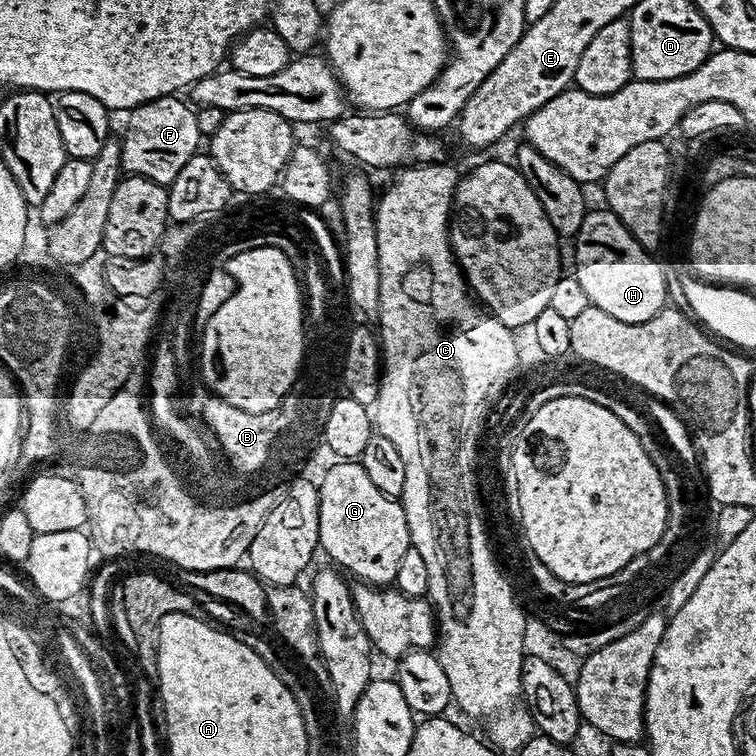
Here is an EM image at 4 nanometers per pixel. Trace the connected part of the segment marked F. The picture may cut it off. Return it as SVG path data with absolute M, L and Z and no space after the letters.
M176 94L160 96L157 100L151 100L131 109L129 116L132 117L128 120L128 129L122 132L120 146L120 153L122 154L120 166L125 173L133 176L145 176L154 182L167 186L174 182L174 178L178 178L178 170L182 170L182 166L186 166L186 162L190 162L190 158L197 155L199 148L196 147L202 141L202 135L196 121L196 112L193 109L188 109L179 100L180 98Z

